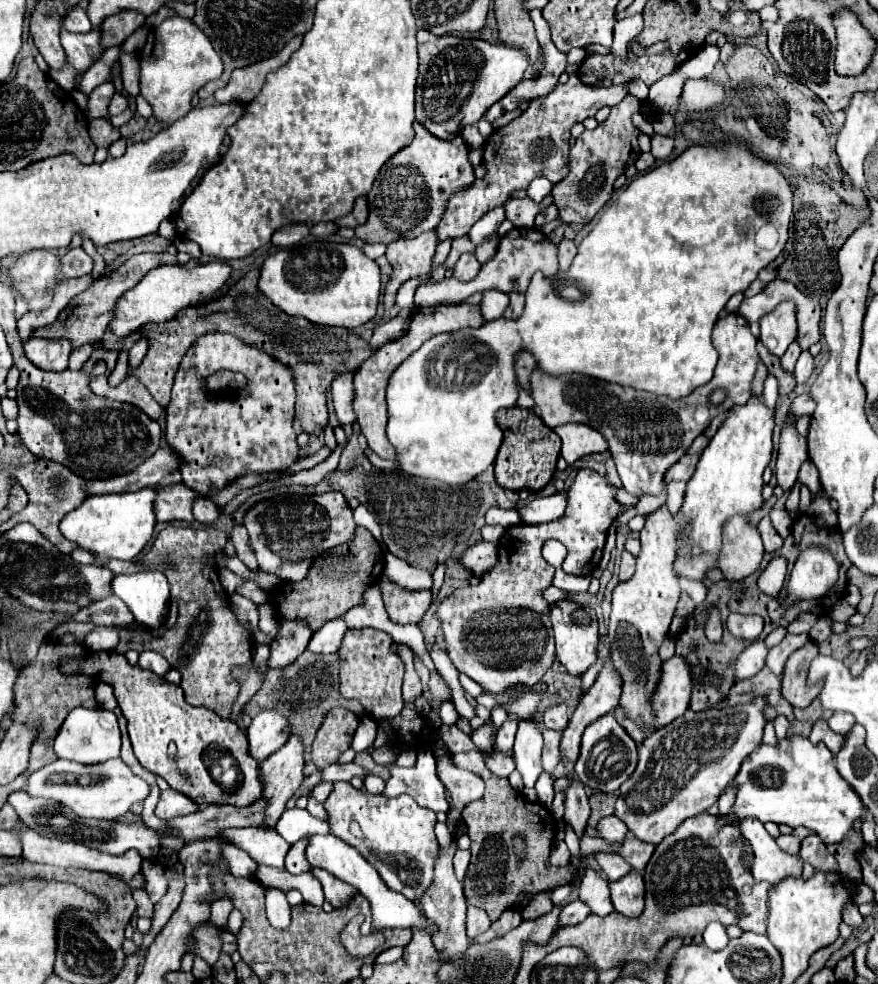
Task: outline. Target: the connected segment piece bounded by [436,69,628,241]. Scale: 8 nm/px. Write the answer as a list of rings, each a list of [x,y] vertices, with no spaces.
[[[572,69],[572,73],[568,73],[568,83],[558,83],[548,93],[548,97],[536,97],[520,117],[510,121],[506,127],[496,129],[488,137],[482,159],[482,165],[488,169],[488,177],[484,177],[484,181],[474,181],[468,189],[450,197],[448,209],[436,227],[436,231],[440,231],[440,241],[444,241],[446,237],[468,235],[472,225],[486,211],[502,205],[508,199],[510,191],[526,189],[534,177],[546,177],[552,183],[558,183],[568,175],[568,139],[572,125],[596,115],[596,111],[606,105],[618,105],[628,95],[628,81],[612,87],[592,87],[584,85],[578,79],[576,71],[578,69]]]

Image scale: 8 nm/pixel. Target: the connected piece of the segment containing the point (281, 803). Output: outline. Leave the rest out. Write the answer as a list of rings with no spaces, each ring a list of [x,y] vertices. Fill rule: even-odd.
[[[292,735],[278,751],[262,761],[260,769],[264,773],[264,797],[270,799],[270,807],[266,809],[266,827],[274,827],[286,807],[286,801],[296,793],[304,779],[304,739],[300,735]]]

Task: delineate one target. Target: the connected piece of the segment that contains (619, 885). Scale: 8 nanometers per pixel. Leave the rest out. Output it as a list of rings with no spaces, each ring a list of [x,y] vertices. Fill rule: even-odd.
[[[628,873],[628,877],[622,877],[616,883],[610,883],[612,891],[612,903],[614,909],[622,915],[638,917],[644,909],[644,881],[640,873]]]

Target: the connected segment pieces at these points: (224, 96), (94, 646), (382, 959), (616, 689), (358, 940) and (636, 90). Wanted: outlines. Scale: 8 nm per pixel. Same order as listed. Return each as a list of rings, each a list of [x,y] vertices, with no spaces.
[[[294,37],[282,49],[282,53],[278,53],[276,57],[270,57],[270,59],[258,61],[254,65],[232,71],[232,77],[230,77],[228,85],[214,93],[216,101],[252,101],[262,91],[264,77],[268,73],[274,73],[282,65],[286,65],[288,59],[292,57],[292,53],[300,47],[300,43],[302,43],[302,37]]]
[[[96,627],[84,641],[88,651],[110,651],[116,647],[116,627]]]
[[[390,947],[390,949],[382,951],[376,961],[378,963],[394,963],[394,961],[398,961],[402,957],[402,953],[404,953],[404,947]]]
[[[606,661],[594,685],[580,699],[568,727],[562,733],[560,749],[566,761],[576,763],[580,755],[580,737],[584,729],[598,717],[614,711],[618,699],[620,699],[620,677],[616,677],[616,669],[612,669],[612,663]]]
[[[358,914],[356,917],[352,917],[352,921],[342,929],[340,933],[340,943],[344,943],[346,951],[352,955],[352,957],[366,957],[370,955],[374,949],[382,947],[384,945],[384,935],[380,931],[374,931],[370,935],[362,935],[360,933],[360,927],[363,923],[363,915]]]
[[[634,79],[629,83],[629,93],[645,101],[648,98],[648,86],[640,79]]]

